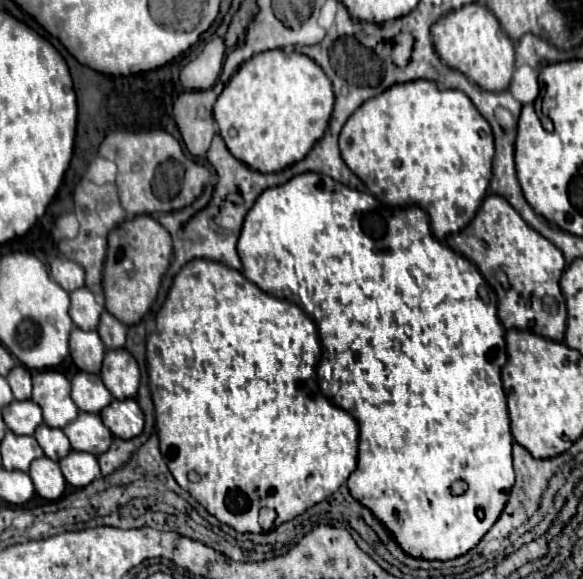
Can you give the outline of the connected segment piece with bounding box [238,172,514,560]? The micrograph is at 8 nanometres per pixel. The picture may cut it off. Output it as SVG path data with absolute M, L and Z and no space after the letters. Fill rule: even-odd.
M306 172L306 174L300 174L300 176L294 176L294 180L288 180L284 186L278 186L278 188L268 188L266 192L262 192L262 196L256 200L254 208L246 214L246 220L244 220L244 226L242 226L242 234L238 238L238 254L240 254L240 260L242 260L242 274L252 280L258 288L262 288L266 294L270 296L276 296L276 298L284 298L292 304L298 304L316 324L318 328L318 334L320 334L320 342L322 342L322 360L318 364L318 384L320 384L320 390L326 394L326 398L336 404L338 408L350 412L350 416L354 416L354 420L358 422L360 426L360 454L358 454L358 466L356 470L350 474L348 478L348 490L350 494L362 504L366 506L388 530L390 534L394 536L394 540L398 542L398 546L412 558L422 558L422 560L452 560L452 558L458 558L458 556L464 556L466 552L470 552L480 540L482 536L494 526L494 522L500 518L500 514L504 512L504 506L508 502L508 496L510 496L510 490L514 486L514 468L512 468L512 434L510 434L510 418L508 418L508 408L506 408L506 396L504 396L504 388L502 388L502 366L506 364L508 356L506 356L506 340L504 340L504 328L498 320L498 300L496 300L496 292L494 288L490 288L490 284L486 284L486 280L482 278L482 274L478 272L478 268L474 268L474 264L470 260L466 260L462 254L454 254L448 246L442 246L430 232L430 224L428 224L428 216L426 212L422 212L422 208L394 208L394 206L386 206L382 204L380 200L376 200L372 194L366 194L366 192L358 192L358 190L352 190L340 182L336 182L334 178L330 176L324 176L324 174L316 174L316 172ZM456 480L464 480L468 484L468 490L464 494L454 494L450 490L450 486L456 482ZM478 510L484 512L482 518L478 518Z

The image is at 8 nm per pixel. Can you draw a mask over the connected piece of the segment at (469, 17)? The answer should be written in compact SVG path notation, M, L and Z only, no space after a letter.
M476 2L446 14L434 24L432 36L440 60L462 72L470 82L490 92L502 92L508 88L514 74L514 44L486 6Z

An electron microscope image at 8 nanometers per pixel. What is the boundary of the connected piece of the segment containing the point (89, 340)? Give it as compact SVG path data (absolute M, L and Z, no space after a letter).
M74 328L70 334L70 356L74 364L90 374L98 374L104 360L104 344L98 336L98 332L82 332L80 328Z

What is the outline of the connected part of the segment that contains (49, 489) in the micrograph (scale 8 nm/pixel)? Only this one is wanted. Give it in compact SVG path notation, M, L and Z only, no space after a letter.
M38 458L30 466L30 478L36 486L36 492L46 500L58 500L66 488L66 480L60 472L60 466L50 458Z

